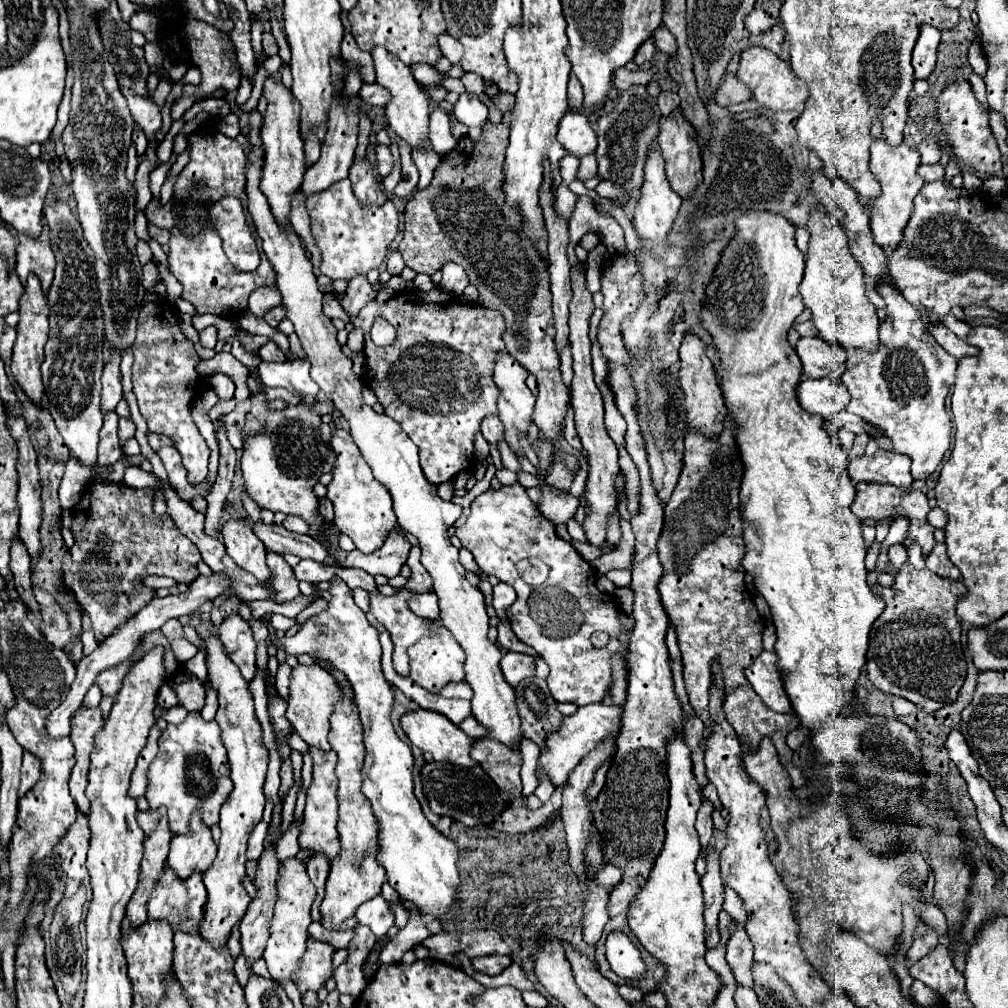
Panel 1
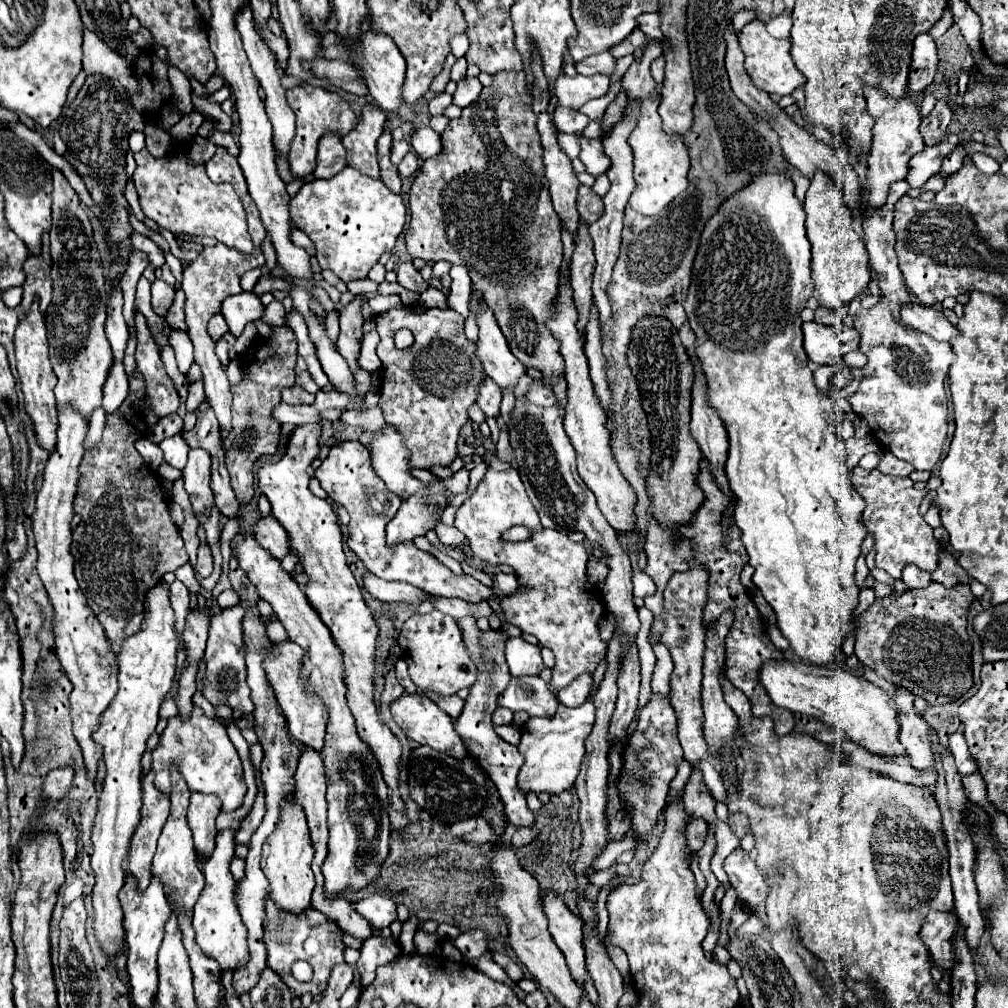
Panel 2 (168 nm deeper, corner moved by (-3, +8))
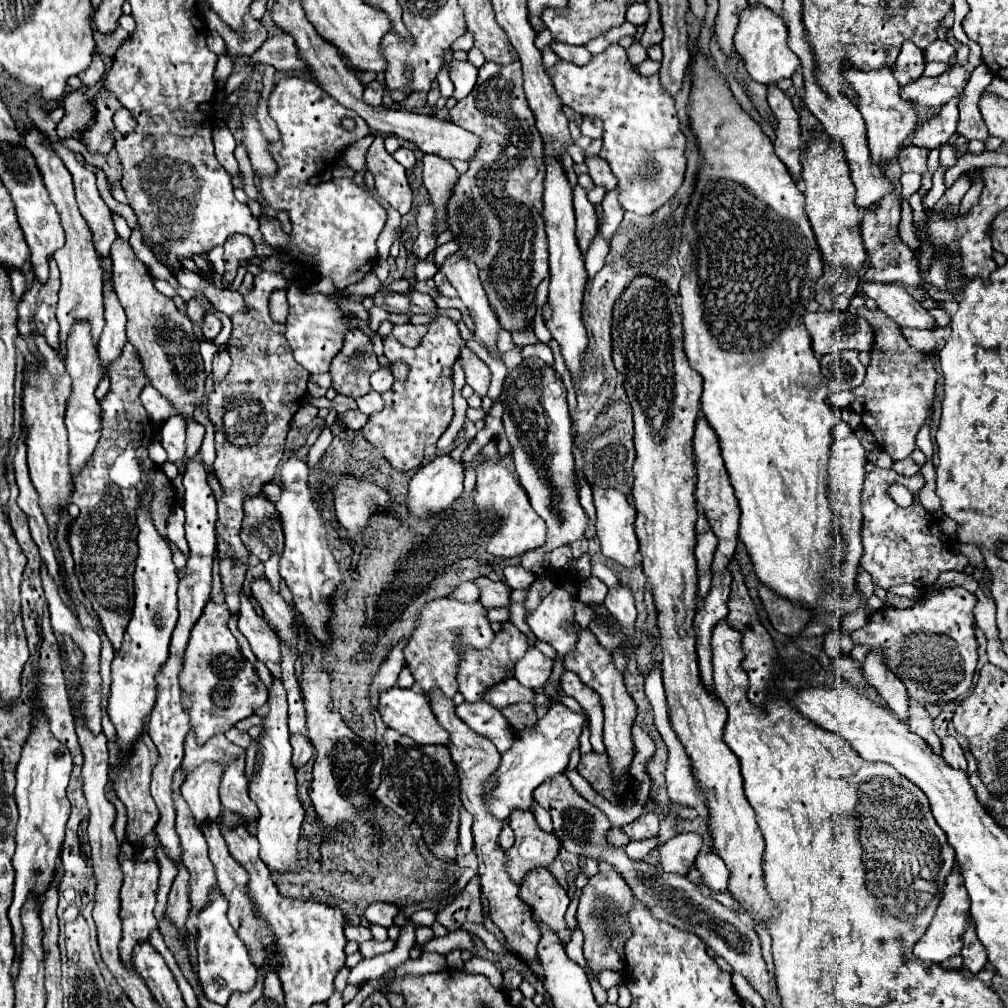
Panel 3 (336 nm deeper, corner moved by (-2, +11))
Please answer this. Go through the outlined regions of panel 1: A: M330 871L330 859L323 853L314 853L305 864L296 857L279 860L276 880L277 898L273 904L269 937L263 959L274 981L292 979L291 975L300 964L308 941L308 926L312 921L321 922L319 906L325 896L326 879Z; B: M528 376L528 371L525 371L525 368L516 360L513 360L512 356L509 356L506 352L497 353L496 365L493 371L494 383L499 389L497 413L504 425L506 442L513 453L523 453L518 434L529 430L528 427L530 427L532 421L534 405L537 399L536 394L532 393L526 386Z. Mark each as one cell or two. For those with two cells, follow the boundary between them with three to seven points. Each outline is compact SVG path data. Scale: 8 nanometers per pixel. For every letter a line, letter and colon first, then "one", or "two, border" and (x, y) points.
A: two, border (307, 863), (306, 872), (315, 888), (315, 896), (310, 906), (310, 918), (312, 920)
B: one

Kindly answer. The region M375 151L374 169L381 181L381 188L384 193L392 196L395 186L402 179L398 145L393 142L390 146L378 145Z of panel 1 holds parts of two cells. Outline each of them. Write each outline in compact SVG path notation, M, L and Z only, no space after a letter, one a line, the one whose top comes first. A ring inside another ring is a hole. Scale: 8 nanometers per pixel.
M392 142L392 145L389 146L391 148L391 154L393 156L393 169L390 171L388 176L385 176L384 179L381 179L381 188L383 189L384 193L387 195L392 196L394 188L396 185L400 183L402 179L401 174L401 158L399 156L398 145Z
M378 145L375 149L375 165L374 169L379 177L379 179L384 179L385 176L390 174L390 171L393 169L393 156L391 154L391 148L387 145Z

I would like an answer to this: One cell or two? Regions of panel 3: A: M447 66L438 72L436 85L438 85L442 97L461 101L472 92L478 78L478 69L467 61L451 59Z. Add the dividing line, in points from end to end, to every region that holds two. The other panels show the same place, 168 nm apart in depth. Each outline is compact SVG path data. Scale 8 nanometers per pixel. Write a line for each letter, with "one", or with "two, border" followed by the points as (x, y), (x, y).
A: two, border (447, 66), (447, 73), (454, 88), (453, 96)

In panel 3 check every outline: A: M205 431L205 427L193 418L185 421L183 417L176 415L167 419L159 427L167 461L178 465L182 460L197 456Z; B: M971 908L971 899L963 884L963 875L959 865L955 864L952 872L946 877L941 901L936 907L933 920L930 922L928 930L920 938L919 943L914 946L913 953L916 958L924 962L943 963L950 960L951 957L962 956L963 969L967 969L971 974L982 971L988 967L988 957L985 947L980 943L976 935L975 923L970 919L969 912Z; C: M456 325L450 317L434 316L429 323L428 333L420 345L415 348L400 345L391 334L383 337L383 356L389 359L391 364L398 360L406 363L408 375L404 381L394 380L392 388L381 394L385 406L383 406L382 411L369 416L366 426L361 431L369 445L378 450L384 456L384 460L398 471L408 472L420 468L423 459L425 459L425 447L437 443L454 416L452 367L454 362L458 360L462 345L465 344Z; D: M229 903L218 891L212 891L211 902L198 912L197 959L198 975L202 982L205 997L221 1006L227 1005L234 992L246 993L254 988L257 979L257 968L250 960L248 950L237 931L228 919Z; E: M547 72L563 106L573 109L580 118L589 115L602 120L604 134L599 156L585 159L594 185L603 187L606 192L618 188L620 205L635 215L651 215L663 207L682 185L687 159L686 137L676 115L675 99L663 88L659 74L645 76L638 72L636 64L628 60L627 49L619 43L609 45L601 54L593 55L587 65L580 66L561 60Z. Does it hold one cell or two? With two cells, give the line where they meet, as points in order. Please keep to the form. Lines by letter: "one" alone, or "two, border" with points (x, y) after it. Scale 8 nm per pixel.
A: two, border (186, 421), (184, 441), (186, 447), (184, 456), (186, 458)
B: two, border (970, 919), (962, 935), (962, 946), (959, 953)
C: one
D: one
E: two, border (599, 155), (616, 177), (617, 187)

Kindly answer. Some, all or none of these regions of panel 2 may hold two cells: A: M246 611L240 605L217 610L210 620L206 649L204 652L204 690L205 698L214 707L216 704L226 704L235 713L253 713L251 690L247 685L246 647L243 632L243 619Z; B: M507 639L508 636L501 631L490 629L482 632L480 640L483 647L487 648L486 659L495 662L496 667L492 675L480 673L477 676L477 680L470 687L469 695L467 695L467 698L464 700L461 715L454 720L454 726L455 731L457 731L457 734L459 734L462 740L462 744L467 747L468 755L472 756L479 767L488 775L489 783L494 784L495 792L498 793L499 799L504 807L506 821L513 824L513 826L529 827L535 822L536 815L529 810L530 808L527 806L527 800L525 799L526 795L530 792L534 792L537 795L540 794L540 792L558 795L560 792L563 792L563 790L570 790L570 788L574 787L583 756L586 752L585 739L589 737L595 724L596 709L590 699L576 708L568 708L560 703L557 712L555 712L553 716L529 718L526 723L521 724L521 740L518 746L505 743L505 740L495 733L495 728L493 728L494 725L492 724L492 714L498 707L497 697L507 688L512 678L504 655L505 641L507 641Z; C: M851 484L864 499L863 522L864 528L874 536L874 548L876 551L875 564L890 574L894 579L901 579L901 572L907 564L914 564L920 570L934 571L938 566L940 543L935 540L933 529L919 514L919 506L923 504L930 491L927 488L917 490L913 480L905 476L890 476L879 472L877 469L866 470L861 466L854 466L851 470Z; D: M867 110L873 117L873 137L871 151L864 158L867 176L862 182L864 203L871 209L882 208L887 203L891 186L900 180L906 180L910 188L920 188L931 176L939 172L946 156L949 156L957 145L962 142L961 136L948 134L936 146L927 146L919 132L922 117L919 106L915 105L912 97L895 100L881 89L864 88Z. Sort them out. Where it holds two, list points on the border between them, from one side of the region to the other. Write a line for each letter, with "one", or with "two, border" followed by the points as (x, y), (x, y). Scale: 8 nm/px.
A: one
B: two, border (518, 746), (518, 751), (523, 760), (518, 772), (517, 783), (518, 787), (526, 794)
C: one
D: two, border (926, 145), (908, 162), (907, 178)

